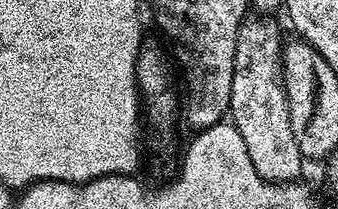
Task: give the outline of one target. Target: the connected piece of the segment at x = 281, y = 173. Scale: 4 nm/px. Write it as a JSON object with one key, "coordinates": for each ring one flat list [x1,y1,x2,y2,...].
{"coordinates":[[251,16,239,27,237,50,230,94,229,118,245,141,253,170,274,184,289,184,300,179,305,167,301,150,297,150,289,121,287,95,282,76,283,37,271,18]]}

